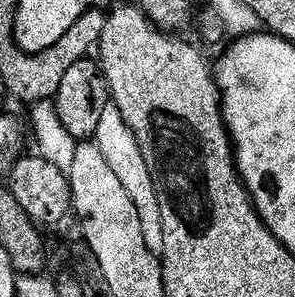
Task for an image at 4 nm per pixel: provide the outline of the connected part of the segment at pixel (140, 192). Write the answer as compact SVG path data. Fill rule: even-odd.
M110 101L102 112L102 122L98 124L94 142L102 157L106 159L106 165L114 169L114 174L118 176L118 181L122 181L126 193L130 193L130 201L134 201L134 206L138 209L138 217L142 220L142 233L146 236L146 245L150 245L155 255L163 256L162 209L158 201L158 193L154 193L152 174L150 169L146 169L146 161L142 161L142 149L138 149L138 141L134 133L130 133L130 125L122 121L122 113L118 113L118 109Z

